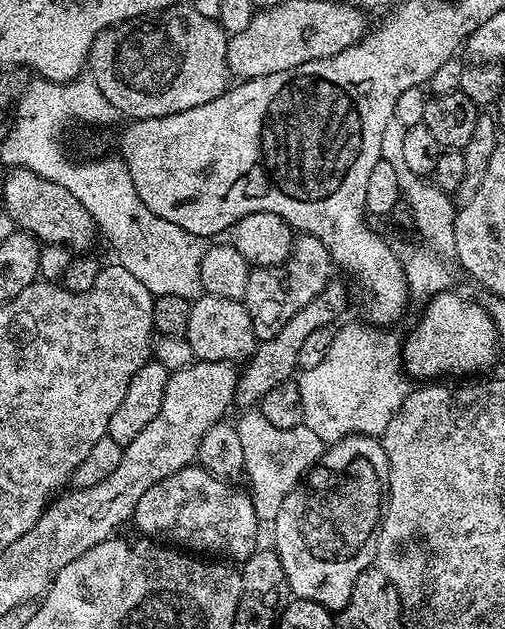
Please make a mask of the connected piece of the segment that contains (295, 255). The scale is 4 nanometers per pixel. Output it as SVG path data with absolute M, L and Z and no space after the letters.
M298 233L293 240L293 251L285 262L278 266L259 266L250 269L247 276L247 288L243 299L247 312L251 316L251 324L255 328L258 343L271 340L271 336L279 336L283 324L299 312L299 308L307 308L315 296L330 282L331 272L335 267L323 240L310 234Z

